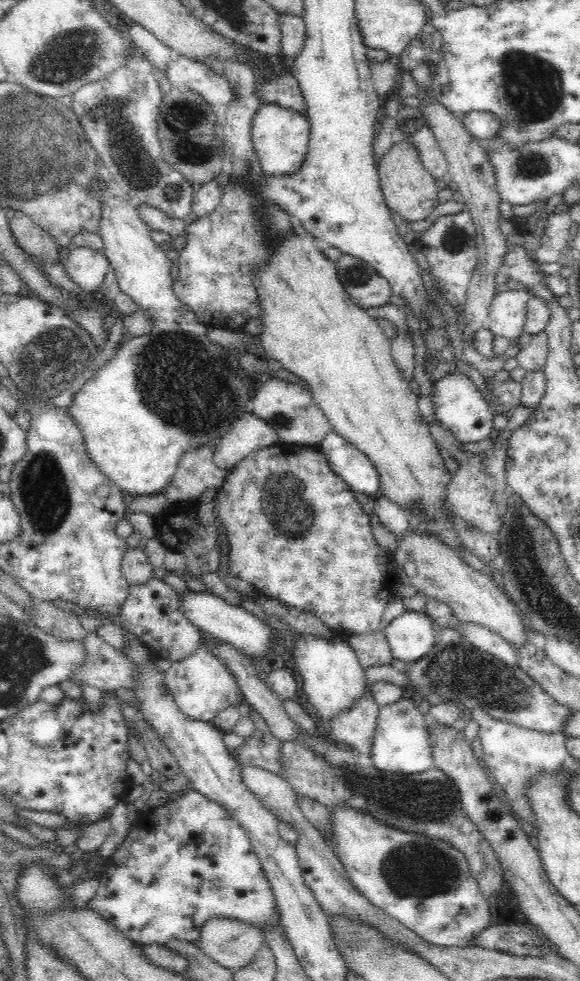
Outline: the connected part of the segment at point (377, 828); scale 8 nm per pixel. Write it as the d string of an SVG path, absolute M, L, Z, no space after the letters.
M336 808L332 812L332 822L334 826L334 838L330 840L329 846L333 849L335 855L342 861L342 864L347 870L348 876L352 881L352 884L367 898L369 902L372 902L374 907L380 908L386 915L392 919L400 922L409 928L412 932L416 933L420 938L423 938L428 943L444 947L458 947L466 948L475 945L473 940L475 936L485 928L492 925L492 915L490 914L489 902L482 896L476 879L471 875L469 871L468 861L464 854L460 853L460 850L453 848L450 844L443 842L442 840L432 839L422 834L415 834L414 832L403 832L402 830L395 830L391 826L377 821L370 814L364 812L357 812L352 808Z

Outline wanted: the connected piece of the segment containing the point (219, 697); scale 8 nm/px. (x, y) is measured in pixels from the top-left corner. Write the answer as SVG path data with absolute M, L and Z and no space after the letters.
M201 639L198 648L190 656L164 665L164 669L165 686L173 694L176 705L186 716L197 721L210 722L221 710L236 706L243 700L234 675L216 655L212 654L204 639Z

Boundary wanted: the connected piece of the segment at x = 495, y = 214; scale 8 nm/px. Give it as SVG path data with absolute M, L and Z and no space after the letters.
M420 91L417 95L421 99L420 110L426 116L429 128L437 138L439 147L445 154L449 164L449 180L451 180L460 194L465 198L466 209L471 214L471 220L476 227L475 238L478 260L469 282L466 303L464 304L464 336L468 340L478 330L486 328L490 306L496 298L496 275L499 266L503 263L503 256L508 252L509 245L506 237L500 231L500 224L506 220L500 212L500 204L503 202L497 189L495 168L489 161L484 148L477 143L476 139L462 127L461 121L454 118L452 111L449 111L435 98L427 98Z

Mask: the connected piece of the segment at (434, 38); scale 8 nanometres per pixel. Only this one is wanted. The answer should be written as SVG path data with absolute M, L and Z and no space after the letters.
M428 22L401 52L398 58L400 71L414 69L420 62L436 58L440 54L442 43L441 32Z

